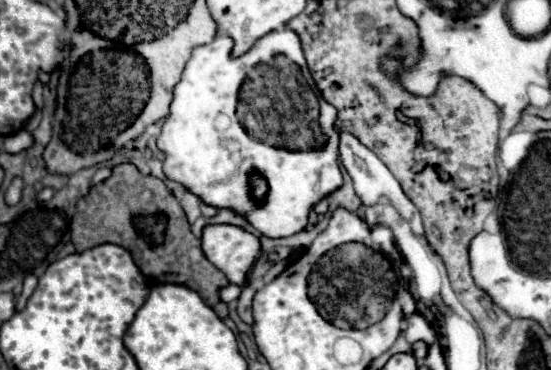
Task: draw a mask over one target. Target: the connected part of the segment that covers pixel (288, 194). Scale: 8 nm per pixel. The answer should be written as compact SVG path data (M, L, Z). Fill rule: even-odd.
M275 29L267 33L239 57L233 57L231 49L233 39L227 35L217 35L211 43L193 49L183 77L175 85L171 111L157 139L157 147L165 155L163 173L167 179L181 183L203 203L215 209L231 209L233 213L241 215L261 235L289 237L305 229L315 203L343 185L339 169L339 131L335 129L337 109L325 99L319 99L319 123L329 137L323 149L287 151L251 139L235 115L239 87L251 67L283 53L299 65L311 88L316 88L316 85L307 67L299 35L291 29ZM253 173L263 175L267 181L267 193L263 201L257 201L251 193L249 177Z

